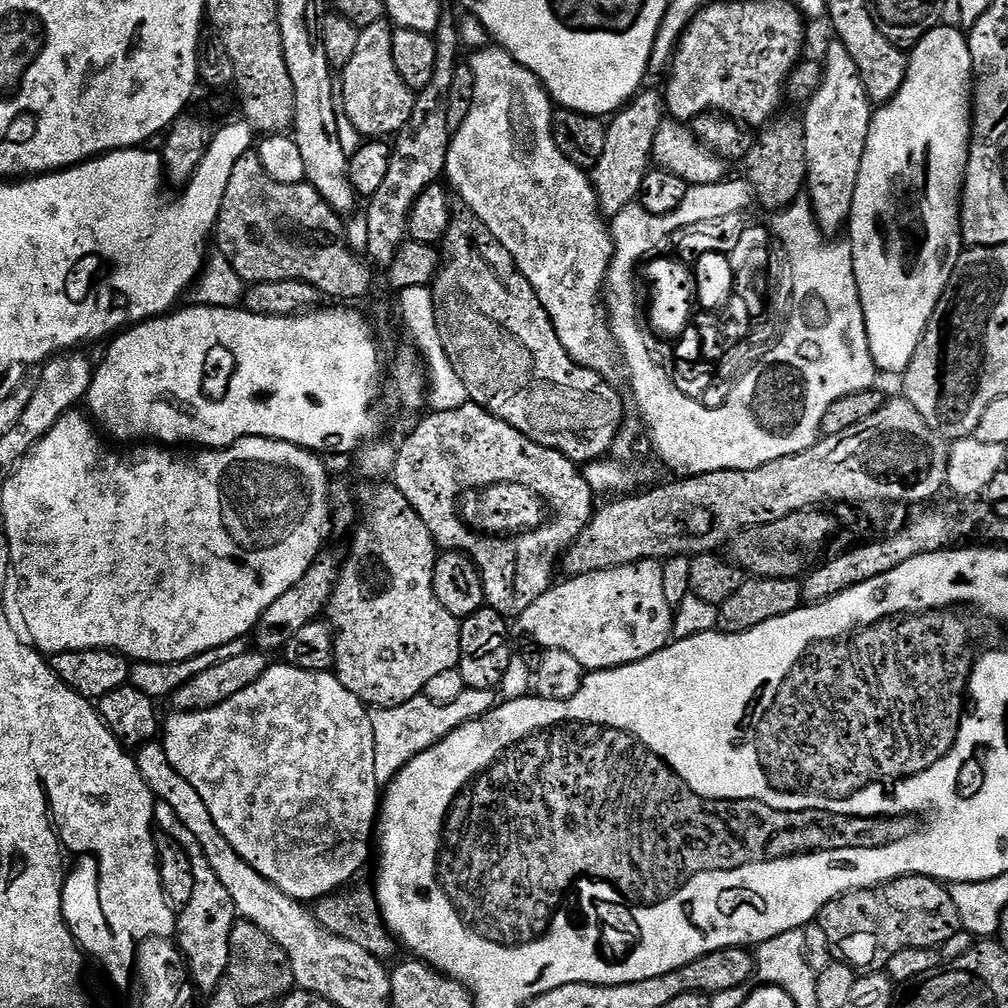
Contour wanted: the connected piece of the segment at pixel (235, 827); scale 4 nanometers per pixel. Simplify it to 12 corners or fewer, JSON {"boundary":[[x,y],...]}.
{"boundary":[[283,662],[162,724],[170,766],[293,900],[351,885],[369,709]]}

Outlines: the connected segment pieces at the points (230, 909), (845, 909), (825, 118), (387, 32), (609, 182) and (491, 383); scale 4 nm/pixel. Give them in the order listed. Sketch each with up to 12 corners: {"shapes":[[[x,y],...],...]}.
{"shapes":[[[157,800],[159,831],[184,845],[194,894],[176,940],[204,994],[228,974],[238,913],[202,846]],[[903,876],[820,911],[857,970],[961,931],[951,891]],[[844,44],[802,108],[821,232],[852,214],[874,105]],[[391,23],[360,29],[342,70],[342,112],[392,138],[416,97],[394,66]],[[641,91],[607,121],[590,169],[601,213],[639,197],[654,134],[659,91]],[[453,211],[430,287],[471,403],[578,466],[626,419]]]}

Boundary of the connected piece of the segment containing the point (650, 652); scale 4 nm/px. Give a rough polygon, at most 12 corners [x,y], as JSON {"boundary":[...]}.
{"boundary":[[663,563],[553,583],[518,618],[588,672],[672,640]]}

